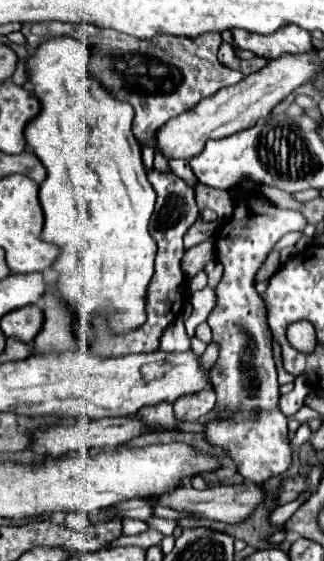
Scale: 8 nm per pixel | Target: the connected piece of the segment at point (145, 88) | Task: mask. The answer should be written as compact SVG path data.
M63 22L23 24L21 32L27 38L27 48L31 52L53 36L71 36L81 40L89 52L91 74L95 80L99 80L117 100L133 106L133 136L139 146L155 148L153 138L167 120L187 112L187 108L197 106L205 96L215 94L225 86L233 86L243 78L241 72L231 70L217 60L217 48L221 46L221 36L217 32L207 32L195 38L155 36L153 40L137 40L111 28Z

